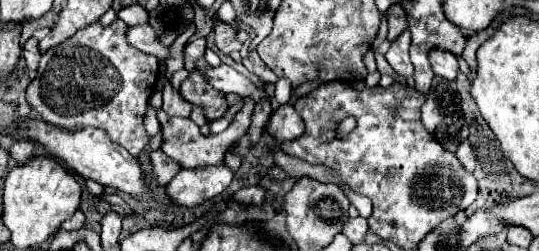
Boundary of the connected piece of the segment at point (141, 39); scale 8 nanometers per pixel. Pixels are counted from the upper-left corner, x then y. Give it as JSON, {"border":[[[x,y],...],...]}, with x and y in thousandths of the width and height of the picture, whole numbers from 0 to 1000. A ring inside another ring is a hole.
{"border":[[[262,96],[262,104],[239,112],[236,151],[239,151],[239,175],[258,191],[262,207],[291,223],[295,239],[310,239],[310,223],[317,207],[317,191],[299,167],[295,135],[288,127],[288,112],[280,96]]]}

